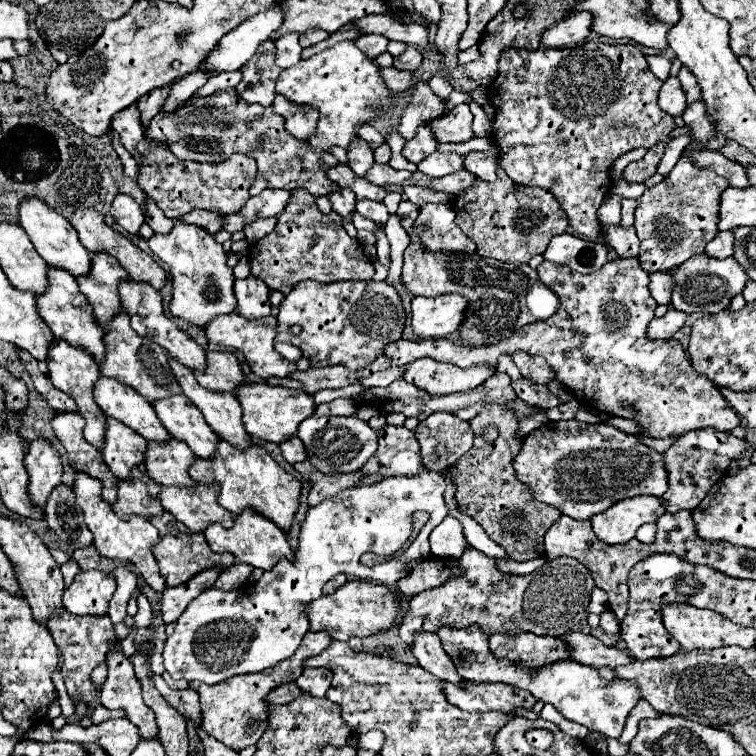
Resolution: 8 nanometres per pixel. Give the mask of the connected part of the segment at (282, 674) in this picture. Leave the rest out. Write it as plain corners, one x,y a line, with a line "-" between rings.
307,632
292,658
266,668
264,672
256,672
256,674
244,674
244,676
232,676
228,680
224,680
214,686
206,686
202,684
198,688
200,694
200,706
202,706
202,728
214,736
216,740
224,742
226,746
234,748
234,750
244,750
250,744
256,744
260,740
260,736
268,730
268,712
270,712
270,704
266,702
268,692
272,692
272,688
278,688
280,684
286,682
294,682
302,670
304,670
304,660
310,656
320,654
324,648
328,648
328,644
332,642
332,638
327,632

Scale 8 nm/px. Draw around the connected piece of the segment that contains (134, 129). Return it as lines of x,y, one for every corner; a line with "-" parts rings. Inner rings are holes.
132,104
132,108
124,108
124,112
118,112
112,118
112,128
120,134
122,146
126,150
130,150
132,156
136,158
136,162
140,164
142,156
136,152
136,146
144,138
144,128
140,124
140,112
138,112
136,104

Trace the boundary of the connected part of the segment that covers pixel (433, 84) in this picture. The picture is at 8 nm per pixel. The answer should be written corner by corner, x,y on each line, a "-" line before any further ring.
434,76
434,78
430,80
430,88
432,88
432,92
434,92
440,100
446,100
448,94
452,92
452,84
450,84
444,76

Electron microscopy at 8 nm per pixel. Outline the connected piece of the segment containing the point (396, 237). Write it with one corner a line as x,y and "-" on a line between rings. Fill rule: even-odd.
396,214
390,216
390,220
386,222
386,228
384,228
386,236
388,236
388,242
390,242
390,248
392,248
392,264
390,264
390,274
386,278
388,284
392,284
394,280
400,278
402,274
402,262
404,262
404,250
408,248
410,244
410,238
406,234
406,230
400,226
400,220

